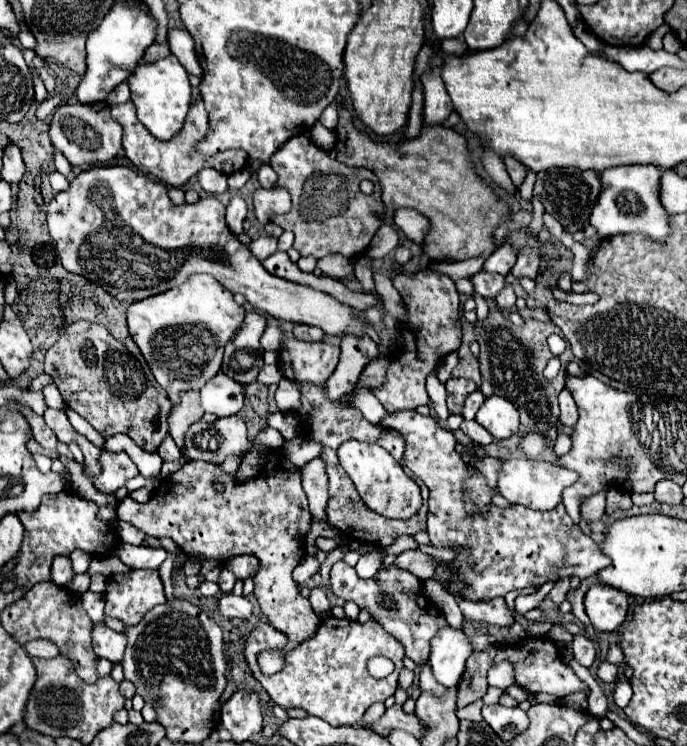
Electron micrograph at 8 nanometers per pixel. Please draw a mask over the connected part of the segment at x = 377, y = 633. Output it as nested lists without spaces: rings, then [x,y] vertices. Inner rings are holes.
[[[324,618],[318,626],[314,638],[302,642],[298,648],[288,650],[284,656],[284,668],[272,676],[262,674],[258,666],[258,654],[264,650],[282,650],[286,646],[286,636],[270,624],[258,624],[250,634],[246,644],[246,660],[254,678],[272,696],[272,702],[282,708],[302,708],[312,716],[322,718],[334,727],[362,726],[362,718],[368,707],[384,702],[394,694],[398,686],[398,674],[402,670],[402,644],[392,640],[390,634],[376,622],[366,624],[348,618]],[[372,656],[386,656],[394,662],[394,672],[382,680],[376,680],[366,670],[366,660]]]

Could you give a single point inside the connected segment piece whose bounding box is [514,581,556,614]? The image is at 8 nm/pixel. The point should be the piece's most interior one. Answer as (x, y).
(523, 603)

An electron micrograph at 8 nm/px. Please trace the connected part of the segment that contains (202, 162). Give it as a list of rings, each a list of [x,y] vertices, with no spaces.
[[[198,96],[192,106],[190,106],[190,112],[186,116],[186,122],[182,126],[182,130],[170,138],[170,140],[156,140],[150,132],[146,132],[146,128],[140,124],[140,120],[136,118],[136,108],[132,102],[126,102],[126,104],[116,104],[112,106],[112,118],[122,126],[124,130],[124,136],[122,136],[122,146],[124,146],[124,154],[126,158],[144,174],[152,174],[154,178],[178,188],[182,184],[186,184],[192,176],[196,176],[202,168],[216,168],[220,170],[222,174],[230,176],[234,172],[240,172],[246,168],[246,162],[248,162],[248,154],[242,152],[242,150],[228,150],[228,152],[222,152],[222,154],[216,154],[216,156],[202,156],[194,150],[194,144],[198,140],[202,140],[202,136],[206,136],[208,132],[208,116],[206,116],[206,110],[204,110],[204,104],[202,104],[202,98]]]

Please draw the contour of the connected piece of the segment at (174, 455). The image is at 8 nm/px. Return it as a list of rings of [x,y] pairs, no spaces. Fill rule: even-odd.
[[[166,434],[166,438],[162,440],[162,444],[158,446],[158,454],[164,458],[164,460],[178,460],[180,458],[180,448],[174,444],[172,436]]]

